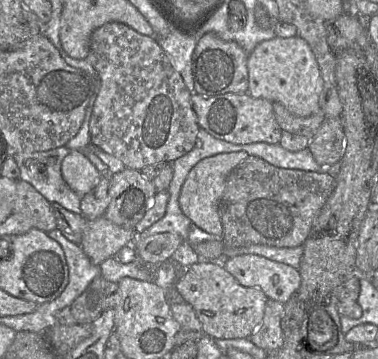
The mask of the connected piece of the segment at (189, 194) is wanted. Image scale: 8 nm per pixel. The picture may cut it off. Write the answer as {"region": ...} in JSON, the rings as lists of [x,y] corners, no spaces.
{"region":[[[245,151],[220,153],[199,161],[188,173],[179,195],[179,206],[183,214],[203,231],[222,237],[219,203],[225,191],[226,179],[231,171],[249,154]]]}

